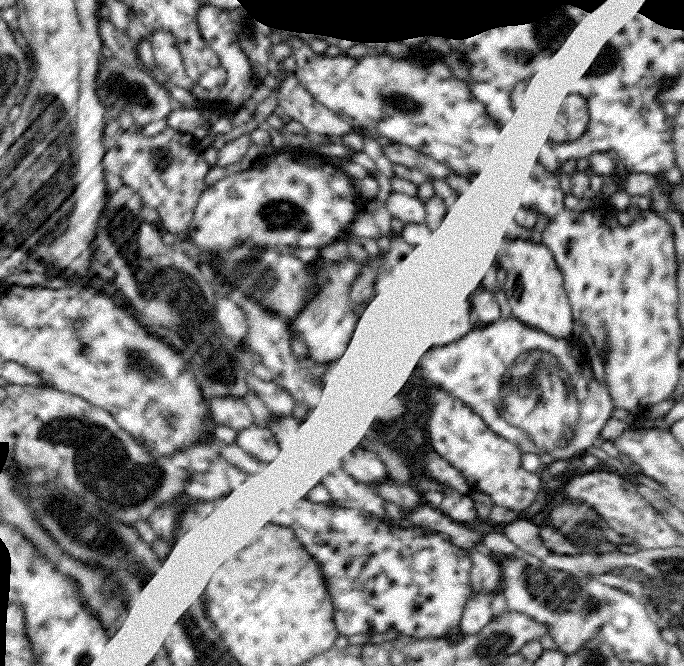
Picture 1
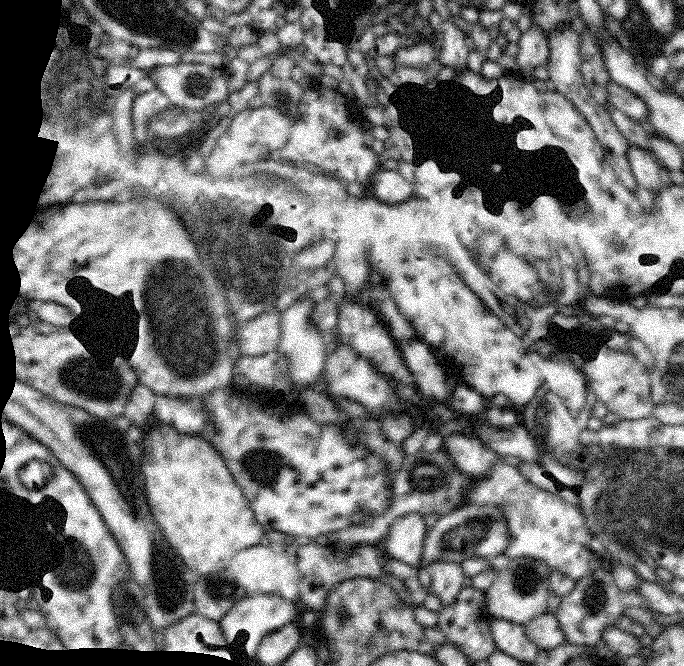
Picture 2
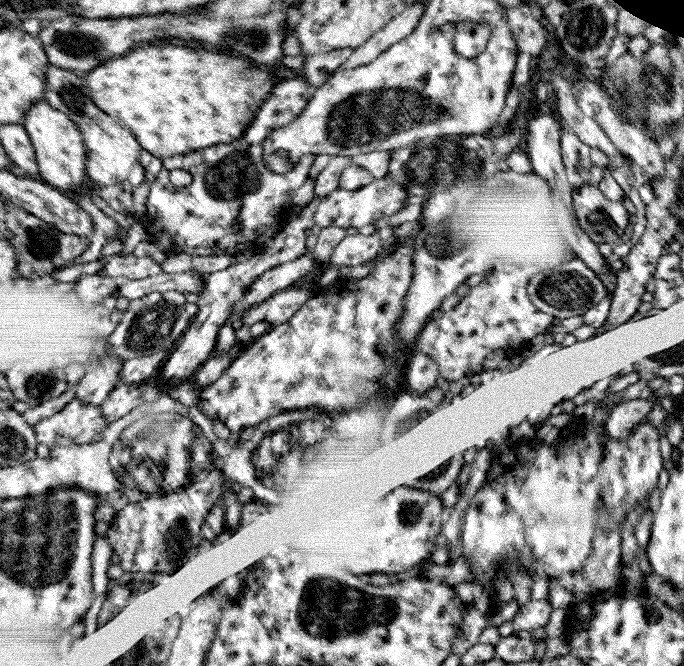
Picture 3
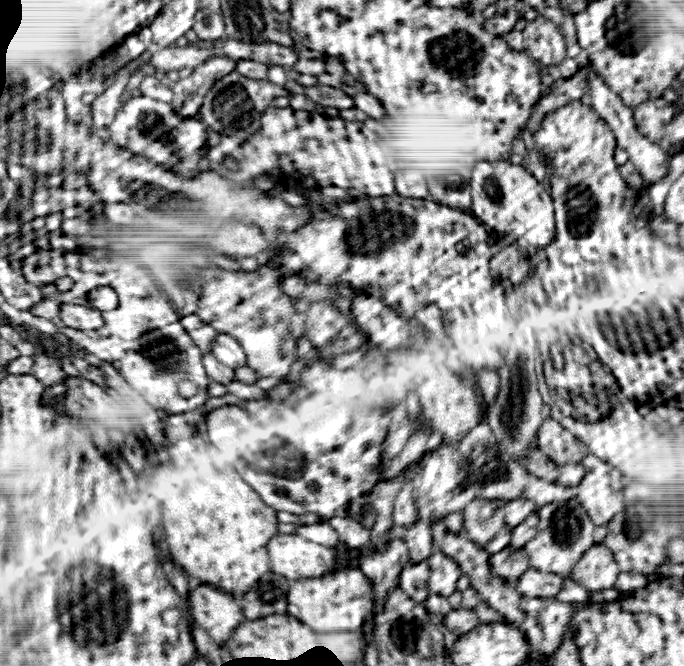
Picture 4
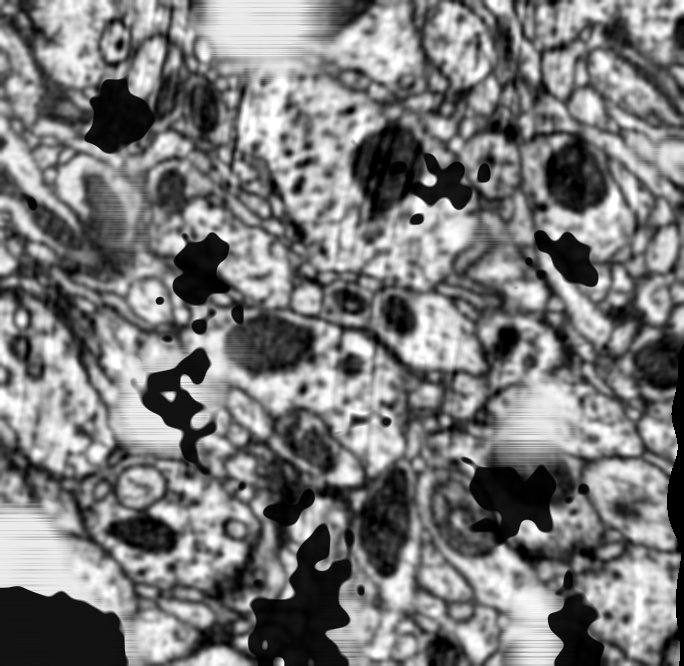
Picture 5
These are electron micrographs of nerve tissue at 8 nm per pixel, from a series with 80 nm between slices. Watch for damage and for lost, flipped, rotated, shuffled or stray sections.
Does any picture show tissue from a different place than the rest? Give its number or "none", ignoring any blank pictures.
none

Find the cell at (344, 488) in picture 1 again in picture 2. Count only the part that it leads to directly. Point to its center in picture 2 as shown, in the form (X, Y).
(307, 353)

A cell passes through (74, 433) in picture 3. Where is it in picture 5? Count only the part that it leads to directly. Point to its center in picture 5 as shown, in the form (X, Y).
(480, 636)

